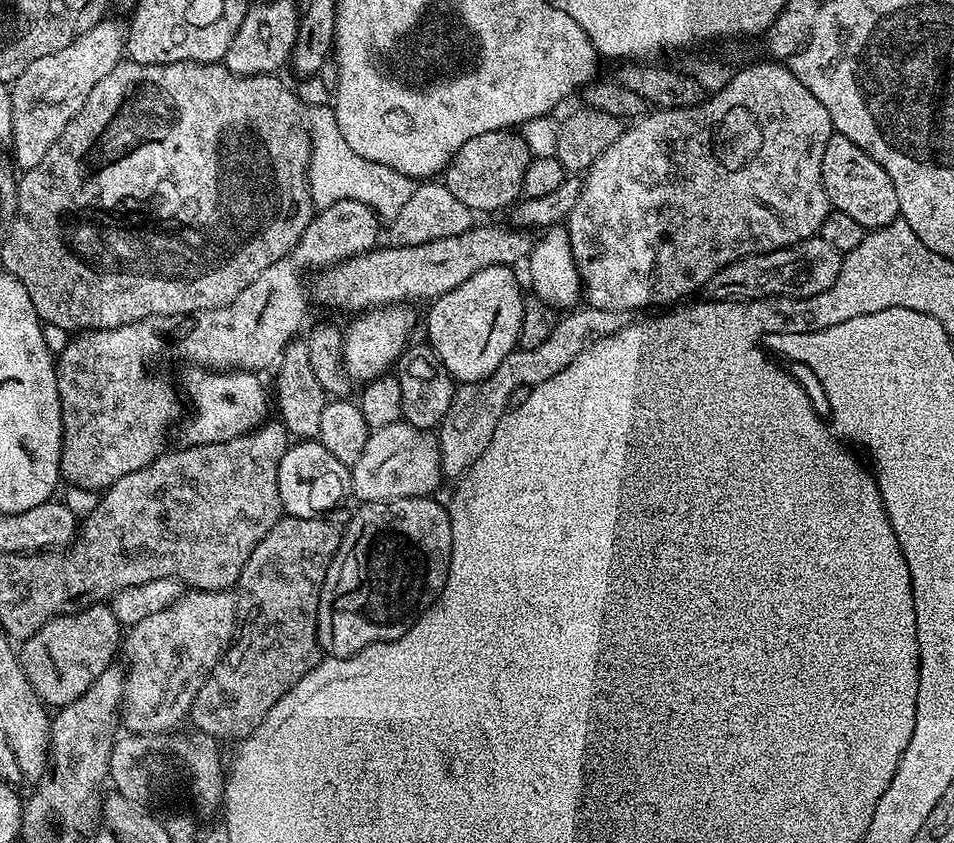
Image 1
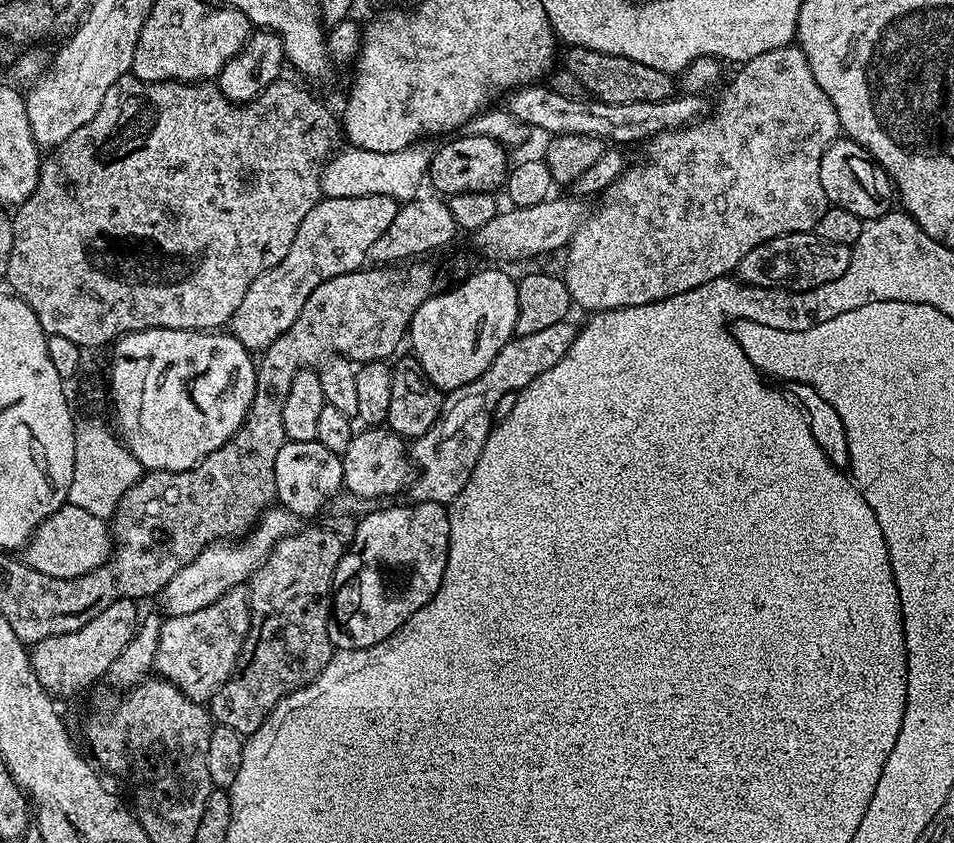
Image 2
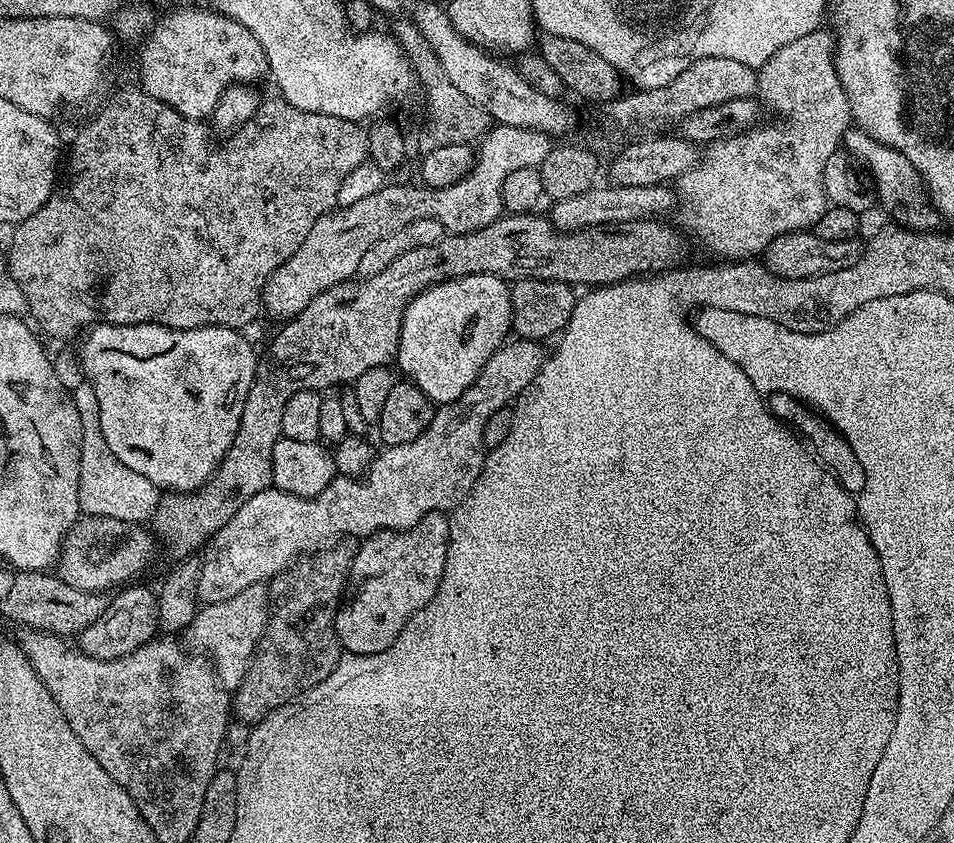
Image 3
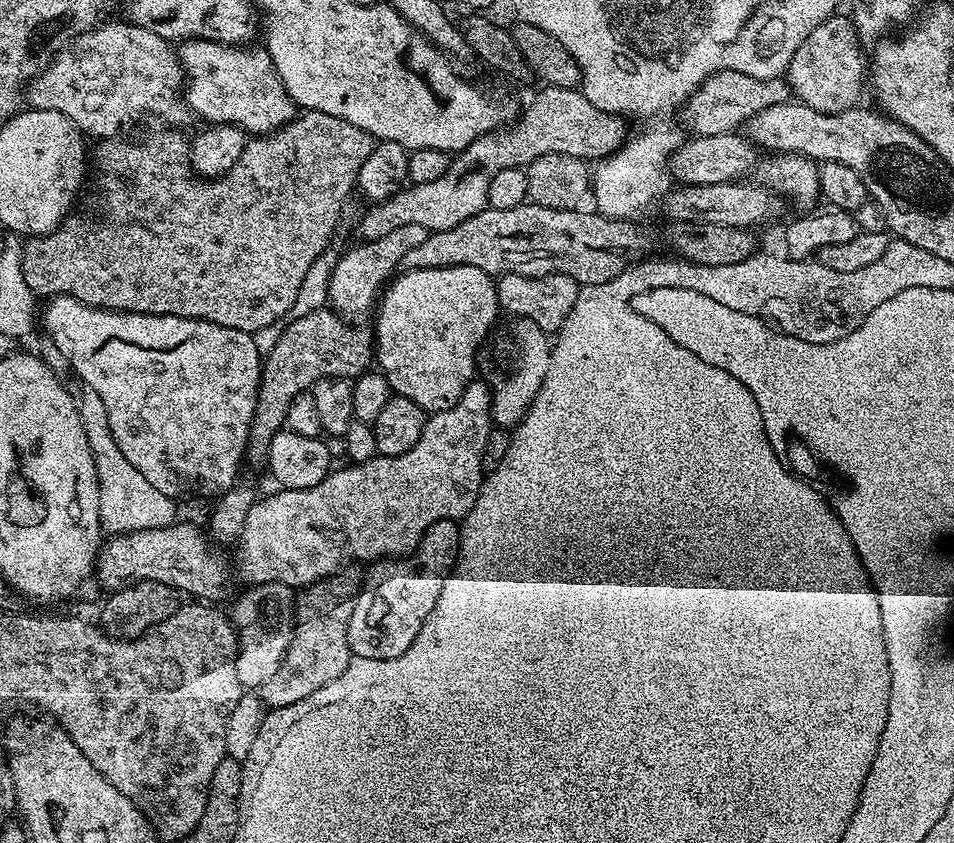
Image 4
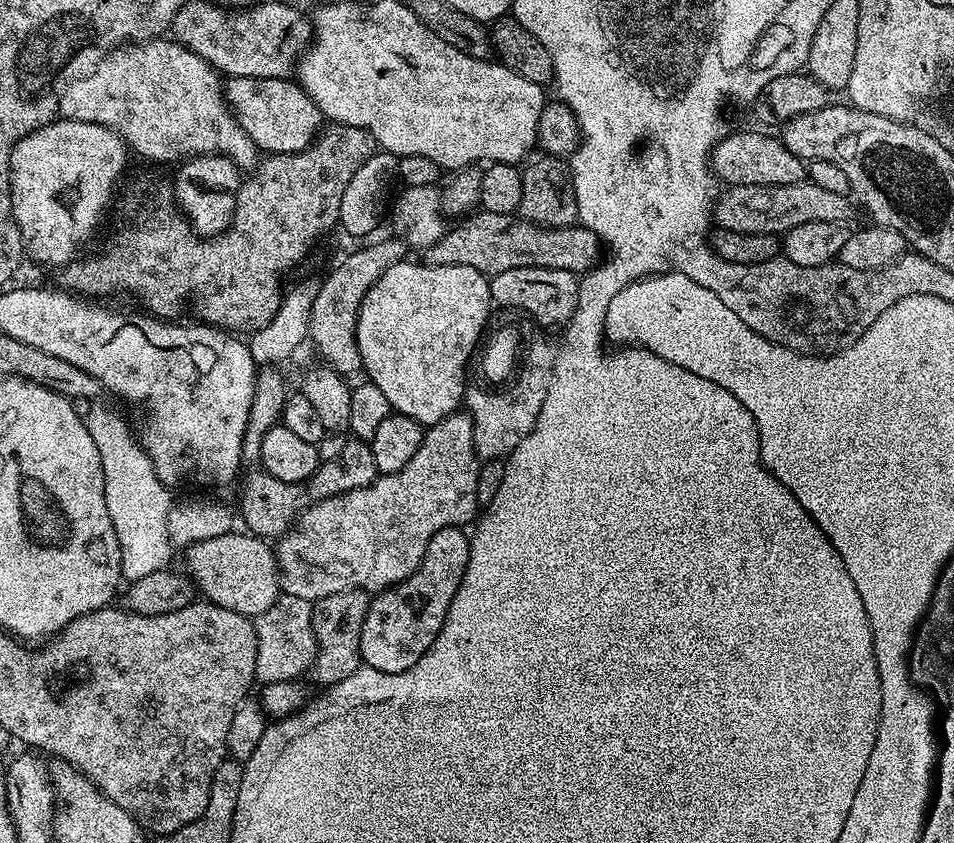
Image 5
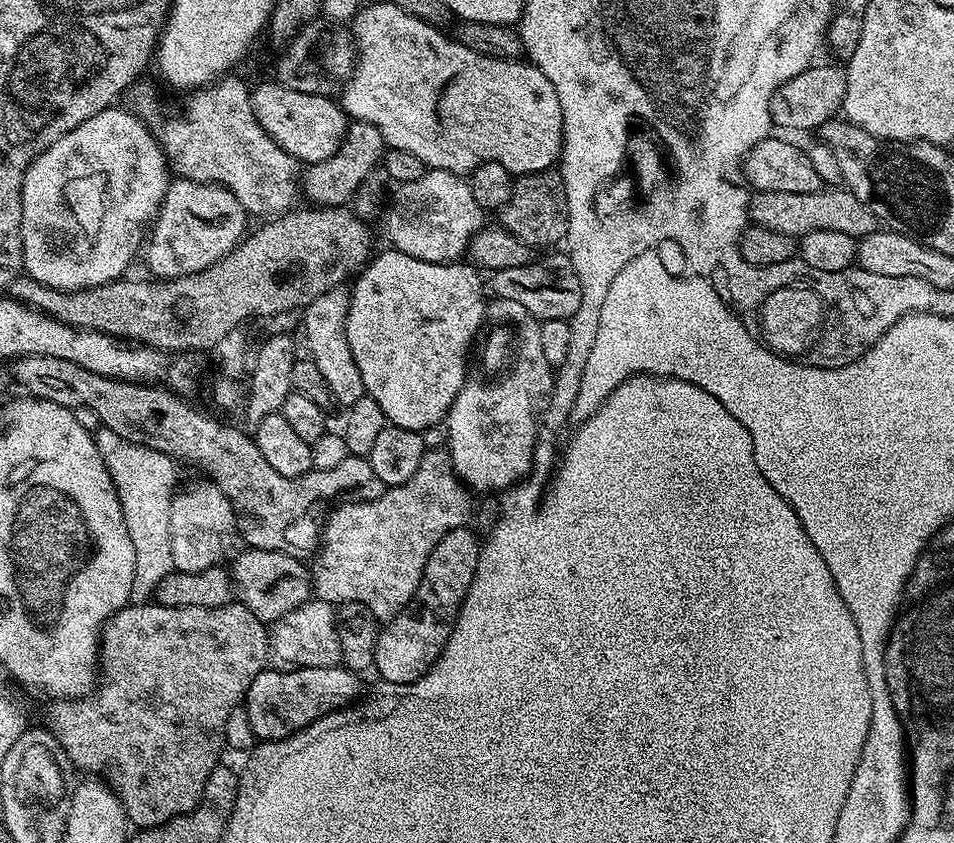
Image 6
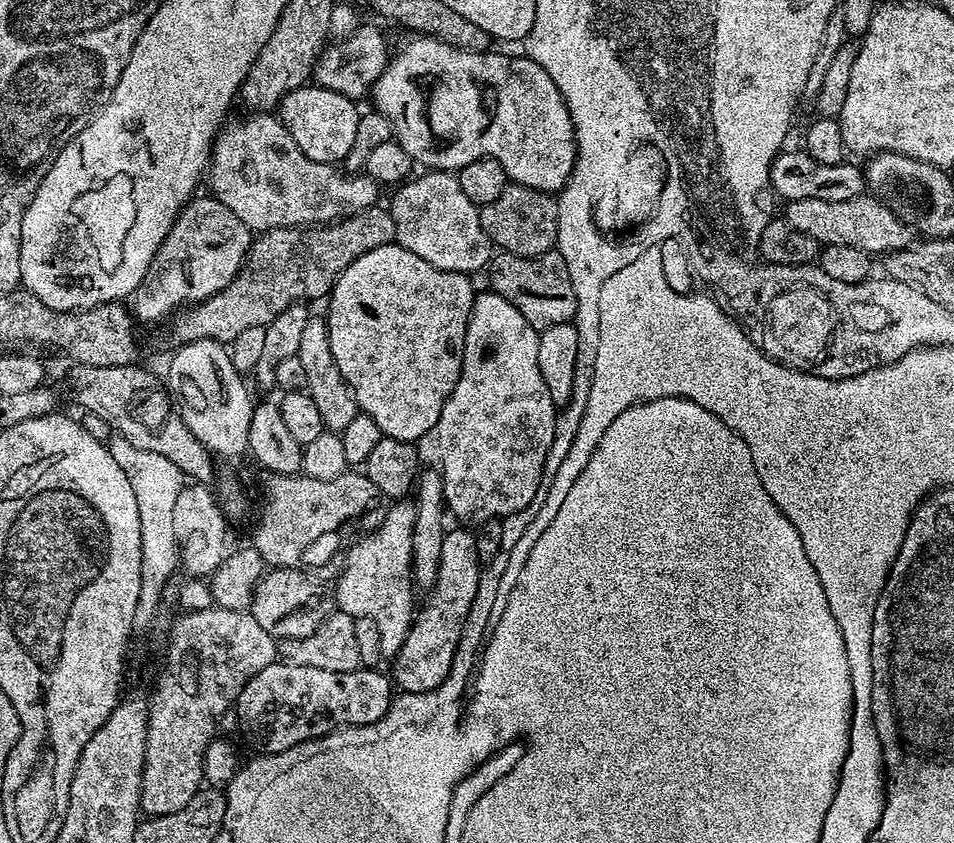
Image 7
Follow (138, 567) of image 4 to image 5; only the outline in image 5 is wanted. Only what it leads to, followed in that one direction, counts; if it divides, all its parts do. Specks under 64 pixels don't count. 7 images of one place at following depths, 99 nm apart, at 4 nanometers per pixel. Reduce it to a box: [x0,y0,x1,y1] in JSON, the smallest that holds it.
[186,530,280,618]

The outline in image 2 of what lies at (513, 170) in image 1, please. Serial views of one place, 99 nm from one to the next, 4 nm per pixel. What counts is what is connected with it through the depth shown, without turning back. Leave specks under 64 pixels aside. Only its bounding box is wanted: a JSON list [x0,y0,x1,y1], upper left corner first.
[427,135,510,198]

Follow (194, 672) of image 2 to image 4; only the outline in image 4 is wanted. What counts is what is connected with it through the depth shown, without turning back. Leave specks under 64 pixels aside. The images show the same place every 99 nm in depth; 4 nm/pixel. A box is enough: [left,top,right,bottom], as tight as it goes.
[230,584,293,689]

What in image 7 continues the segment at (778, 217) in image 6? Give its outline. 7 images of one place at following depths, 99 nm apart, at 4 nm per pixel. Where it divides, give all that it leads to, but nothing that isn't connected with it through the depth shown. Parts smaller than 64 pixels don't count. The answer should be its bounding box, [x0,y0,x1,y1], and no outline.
[782,194,914,254]

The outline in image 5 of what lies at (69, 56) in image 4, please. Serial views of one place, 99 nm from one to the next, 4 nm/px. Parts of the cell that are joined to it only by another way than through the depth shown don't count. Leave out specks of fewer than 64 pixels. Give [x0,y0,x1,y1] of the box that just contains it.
[54,38,262,170]

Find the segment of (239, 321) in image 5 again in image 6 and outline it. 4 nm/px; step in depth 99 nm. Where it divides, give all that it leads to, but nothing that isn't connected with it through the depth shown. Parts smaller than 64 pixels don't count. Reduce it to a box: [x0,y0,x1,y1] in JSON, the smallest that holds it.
[302,120,386,208]

